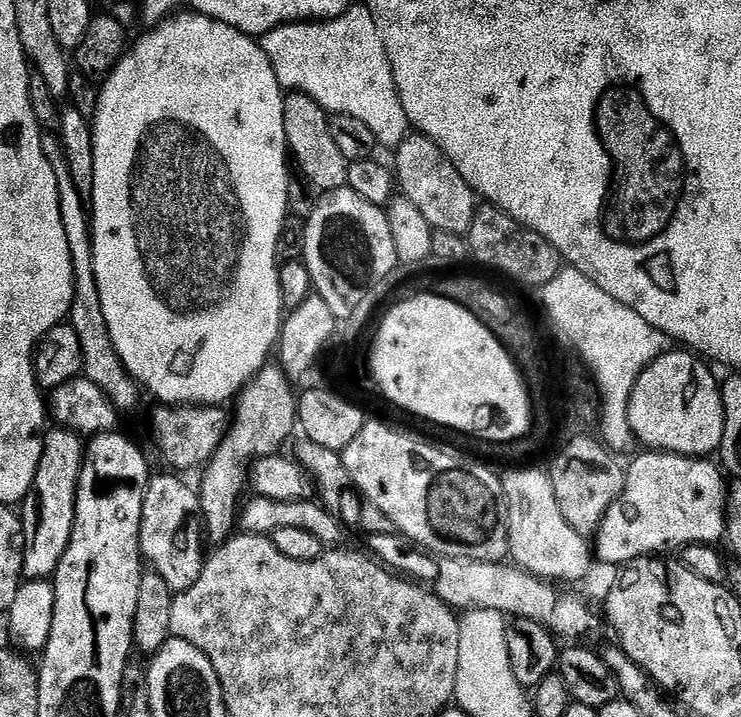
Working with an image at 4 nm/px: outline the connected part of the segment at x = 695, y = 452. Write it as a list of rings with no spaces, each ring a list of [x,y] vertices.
[[[704,364],[690,365],[673,380],[659,380],[656,376],[645,374],[637,382],[629,405],[629,424],[633,437],[637,441],[640,439],[645,444],[645,449],[689,458],[708,458],[719,453],[720,443],[724,437],[724,397],[721,385],[718,380],[716,384],[711,370],[707,368],[709,365]]]

